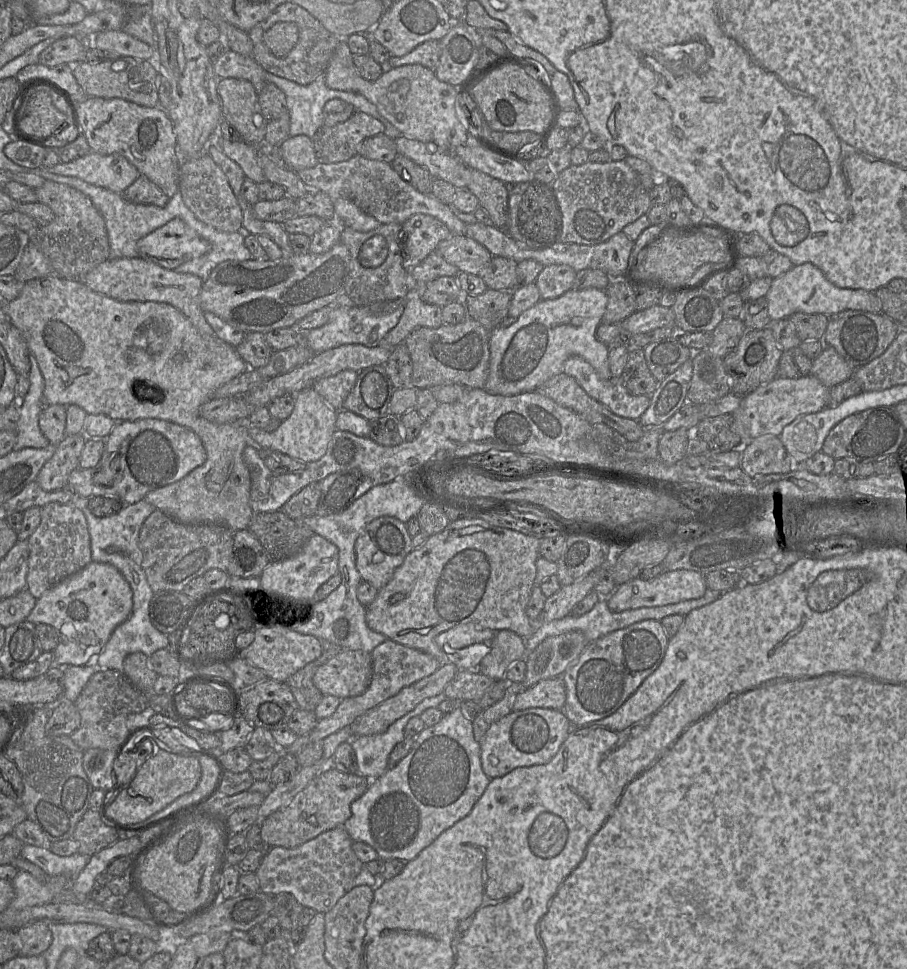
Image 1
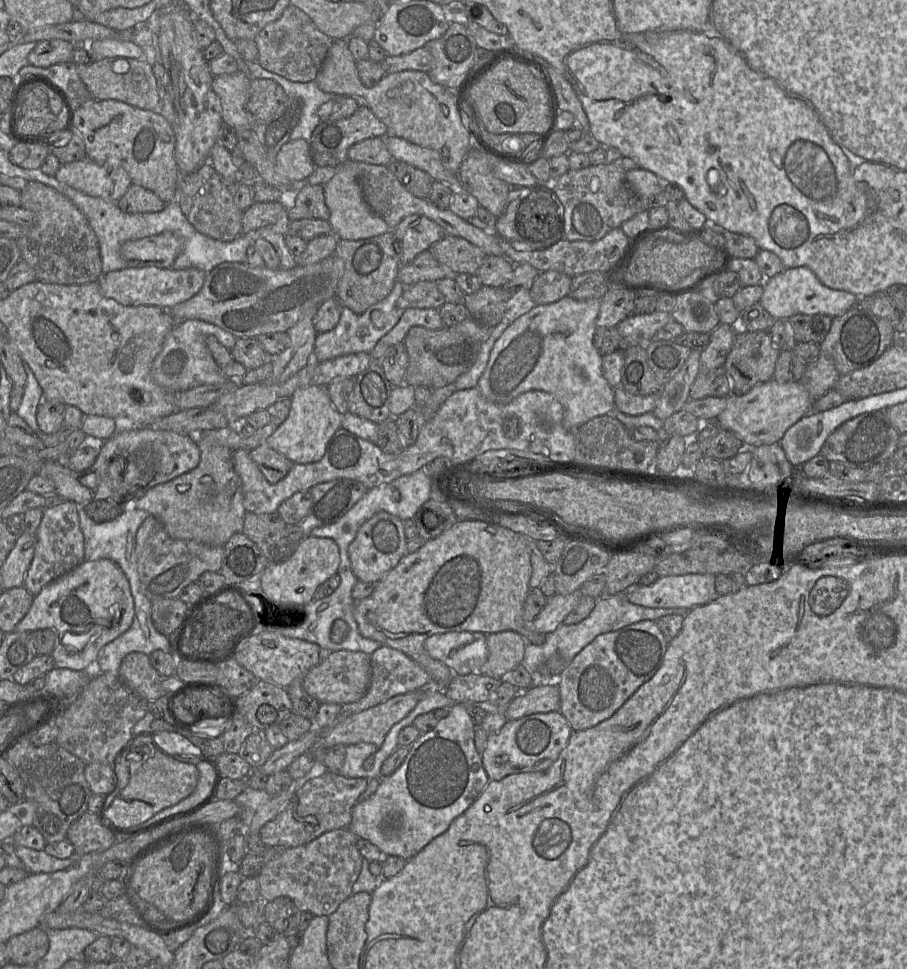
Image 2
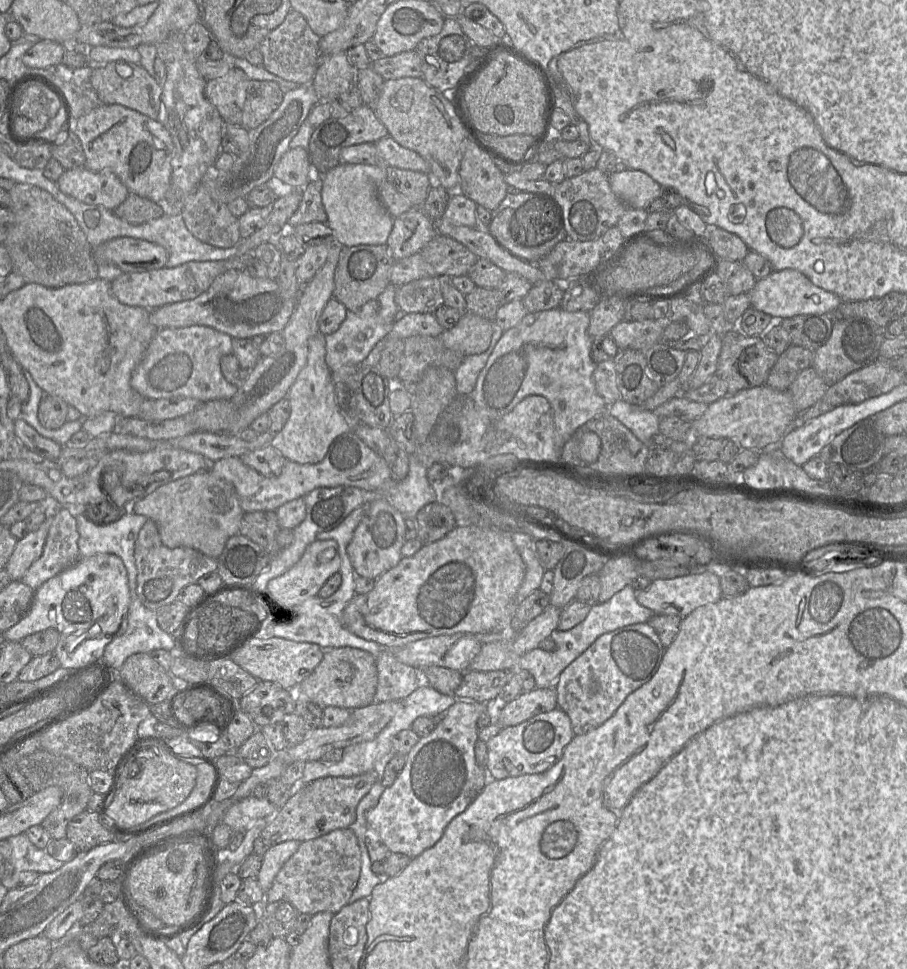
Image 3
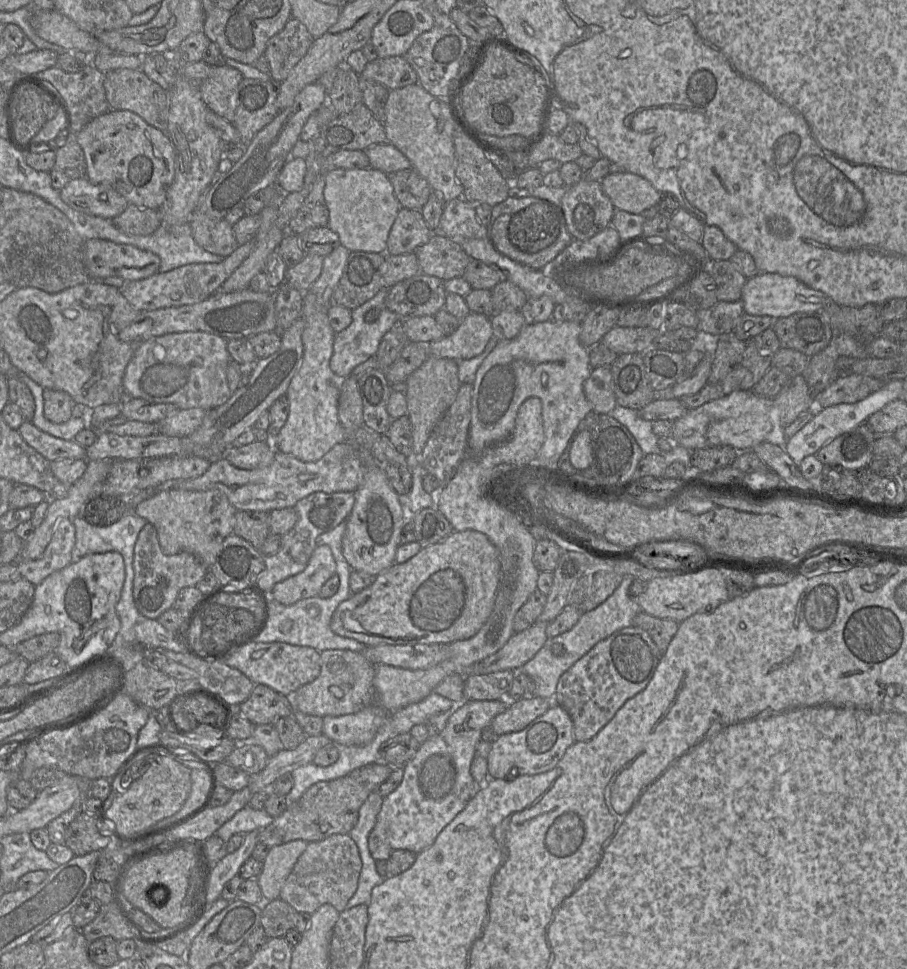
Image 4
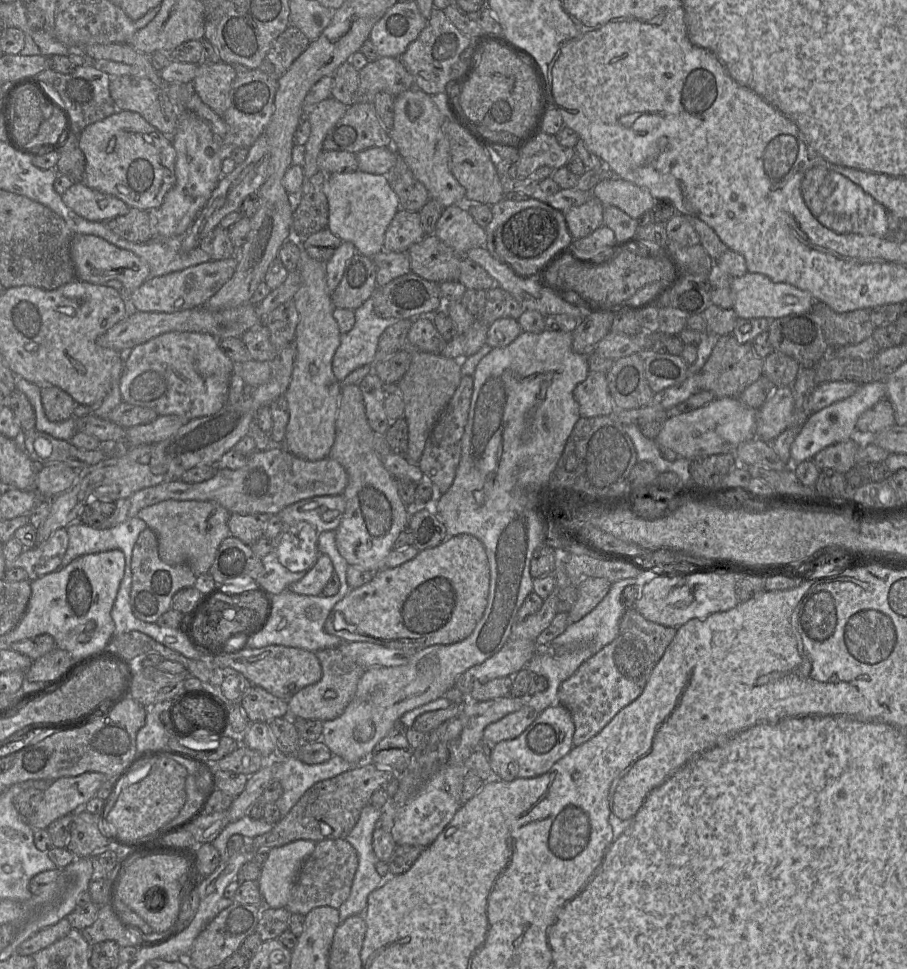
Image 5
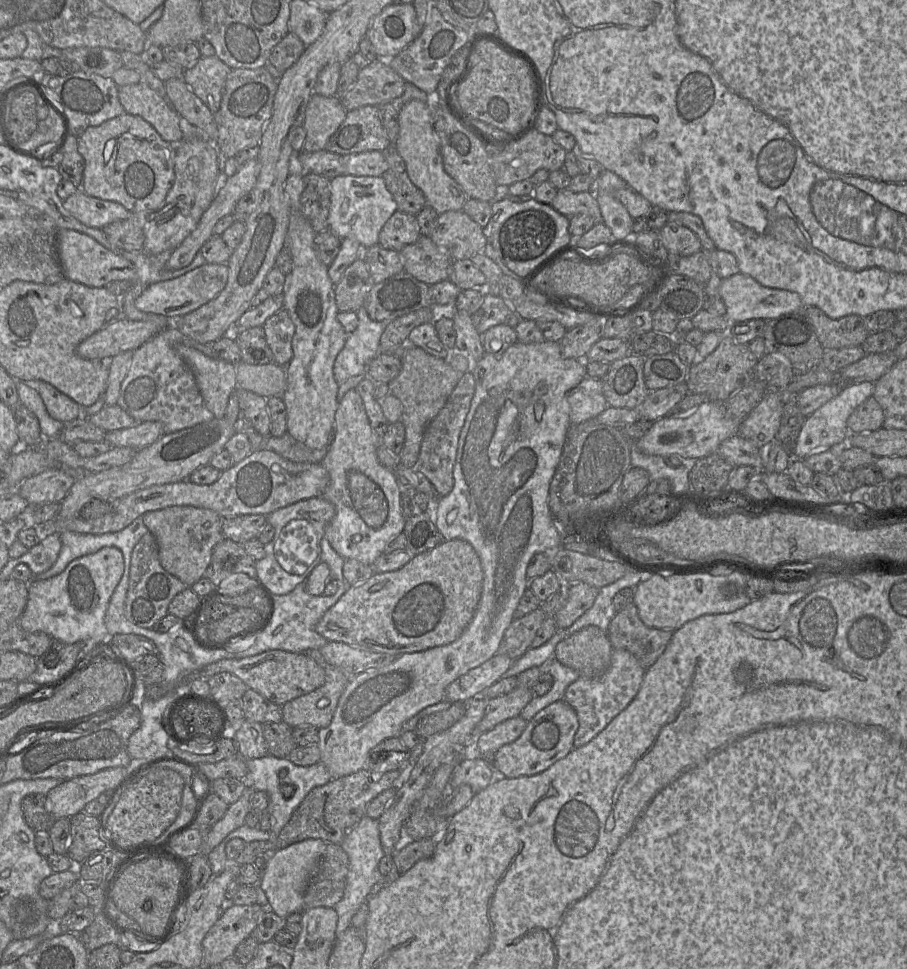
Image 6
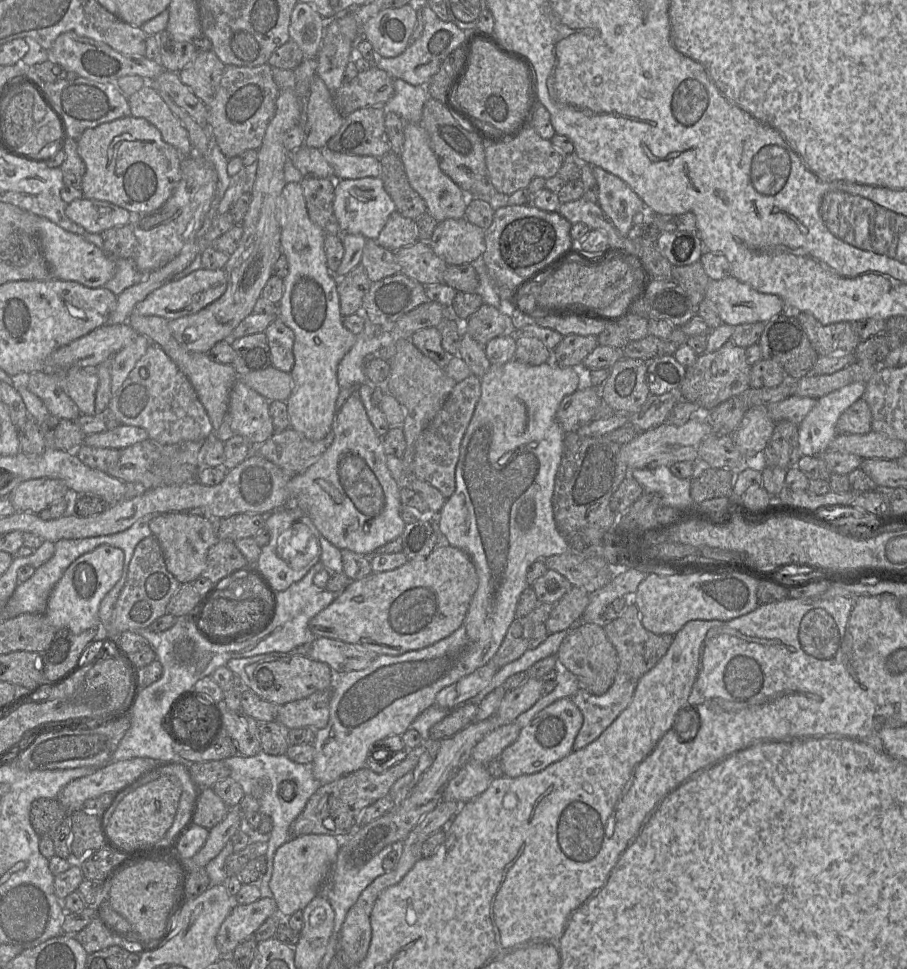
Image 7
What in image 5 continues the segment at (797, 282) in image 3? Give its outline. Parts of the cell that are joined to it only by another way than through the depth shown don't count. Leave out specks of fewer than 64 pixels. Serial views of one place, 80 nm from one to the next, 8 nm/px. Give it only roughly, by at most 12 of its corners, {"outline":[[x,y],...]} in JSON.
{"outline":[[747,272],[731,281],[738,318],[810,312],[811,293]]}

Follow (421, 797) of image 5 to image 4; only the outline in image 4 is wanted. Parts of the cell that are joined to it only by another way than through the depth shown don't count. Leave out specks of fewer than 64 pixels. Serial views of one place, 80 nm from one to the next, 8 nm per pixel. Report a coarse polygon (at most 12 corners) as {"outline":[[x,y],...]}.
{"outline":[[508,700],[463,701],[403,767],[376,825],[419,854],[479,790],[482,730]]}

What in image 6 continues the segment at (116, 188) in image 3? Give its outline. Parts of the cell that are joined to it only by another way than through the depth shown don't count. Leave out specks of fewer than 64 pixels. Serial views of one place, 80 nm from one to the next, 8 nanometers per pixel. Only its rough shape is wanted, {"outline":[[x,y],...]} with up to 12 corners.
{"outline":[[81,189],[63,206],[99,229],[131,214],[120,203]]}

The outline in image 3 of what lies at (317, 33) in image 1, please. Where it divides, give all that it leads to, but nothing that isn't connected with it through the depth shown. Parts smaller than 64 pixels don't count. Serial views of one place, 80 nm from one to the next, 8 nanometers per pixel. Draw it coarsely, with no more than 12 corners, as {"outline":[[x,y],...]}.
{"outline":[[291,9],[259,45],[263,67],[311,84],[320,39]]}

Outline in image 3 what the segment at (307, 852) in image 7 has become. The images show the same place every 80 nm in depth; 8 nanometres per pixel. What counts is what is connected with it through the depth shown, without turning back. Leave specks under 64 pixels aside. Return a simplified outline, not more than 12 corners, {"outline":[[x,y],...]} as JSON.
{"outline":[[299,841],[271,846],[262,858],[257,881],[265,894]]}

